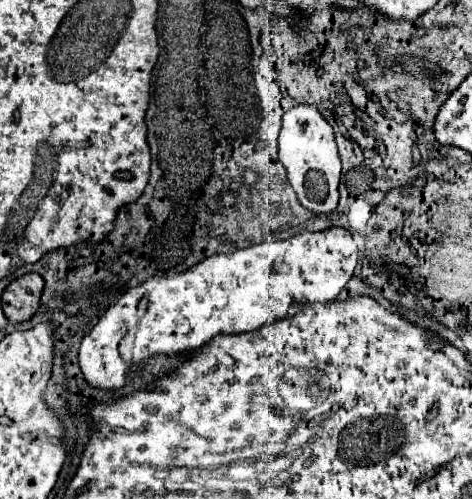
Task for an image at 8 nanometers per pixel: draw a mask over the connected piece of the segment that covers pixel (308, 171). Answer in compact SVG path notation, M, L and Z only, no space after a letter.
M295 105L283 113L283 127L279 133L279 161L287 169L299 201L313 213L331 213L339 203L339 175L341 161L337 155L335 133L329 121L315 105Z

